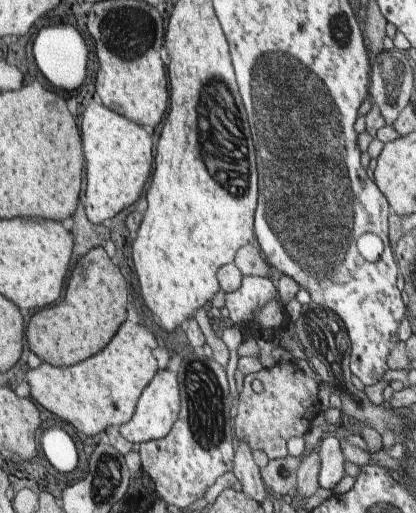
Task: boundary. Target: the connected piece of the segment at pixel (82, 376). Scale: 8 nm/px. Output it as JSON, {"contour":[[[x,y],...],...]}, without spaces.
{"contour":[[[128,320],[119,327],[118,333],[102,351],[86,361],[68,367],[58,367],[42,362],[36,369],[30,368],[25,379],[30,386],[31,398],[35,399],[36,403],[40,403],[44,409],[48,409],[50,413],[72,423],[84,435],[96,435],[101,431],[107,431],[108,428],[124,425],[134,417],[143,391],[157,374],[156,359],[152,355],[152,349],[156,345],[158,343],[154,335],[146,329],[146,326]]]}

